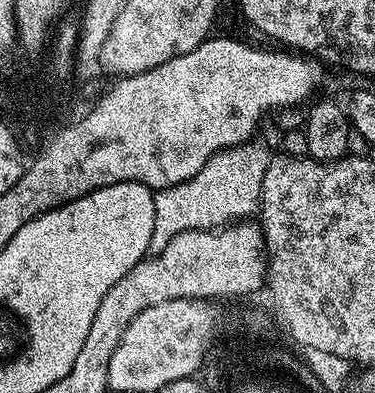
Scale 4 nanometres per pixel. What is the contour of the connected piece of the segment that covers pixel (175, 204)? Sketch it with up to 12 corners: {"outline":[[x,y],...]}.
{"outline":[[259,141],[217,151],[154,195],[150,251],[258,210],[272,155]]}

